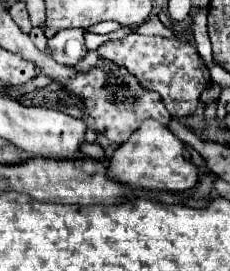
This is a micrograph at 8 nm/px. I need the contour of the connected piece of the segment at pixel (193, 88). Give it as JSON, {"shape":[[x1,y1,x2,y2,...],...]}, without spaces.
{"shape":[[129,33,123,39,103,43,97,51,99,57,111,59,127,67,143,83,143,87,157,91,163,97,171,117,193,115,199,95,209,81,209,71,203,59,199,57,197,49,191,43,187,43,187,39,165,39,165,37]]}

